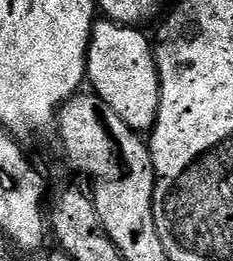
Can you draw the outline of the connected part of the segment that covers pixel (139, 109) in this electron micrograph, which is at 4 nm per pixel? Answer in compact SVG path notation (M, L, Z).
M110 20L96 21L91 28L91 43L87 49L86 81L89 86L91 82L90 89L93 93L102 102L109 104L109 108L113 108L113 112L117 112L117 116L121 116L121 120L125 120L131 130L147 132L155 125L159 115L159 69L155 63L152 39L148 35L146 38L141 31L142 29L122 26L119 22Z

